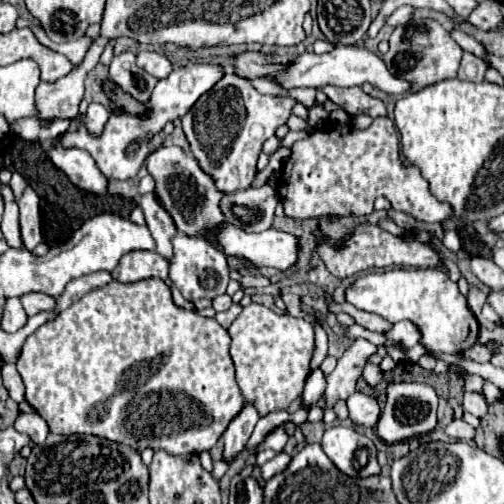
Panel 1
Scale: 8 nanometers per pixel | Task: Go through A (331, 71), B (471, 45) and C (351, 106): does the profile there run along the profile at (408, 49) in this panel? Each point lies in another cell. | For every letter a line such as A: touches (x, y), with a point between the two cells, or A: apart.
A: touches (397, 75)
B: touches (456, 41)
C: apart

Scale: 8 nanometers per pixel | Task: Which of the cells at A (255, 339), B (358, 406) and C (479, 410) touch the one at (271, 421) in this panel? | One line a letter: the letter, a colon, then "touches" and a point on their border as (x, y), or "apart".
A: touches (272, 411)
B: apart
C: apart

